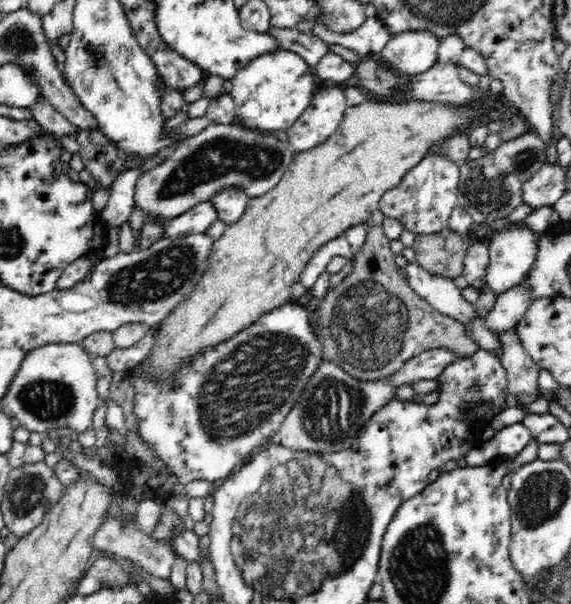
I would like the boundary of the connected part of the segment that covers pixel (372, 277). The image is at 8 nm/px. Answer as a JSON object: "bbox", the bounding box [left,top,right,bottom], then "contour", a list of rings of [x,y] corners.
{"bbox":[318,222,479,381],"contour":[[[369,222],[365,242],[351,257],[348,270],[340,276],[335,288],[328,290],[321,300],[318,310],[319,328],[324,342],[322,355],[326,360],[334,362],[345,373],[361,381],[379,381],[399,373],[406,362],[425,352],[446,348],[460,356],[469,357],[479,346],[468,336],[465,325],[440,314],[435,307],[421,298],[409,285],[402,268],[395,263],[395,254],[390,247],[390,238],[384,233],[383,227]]]}

